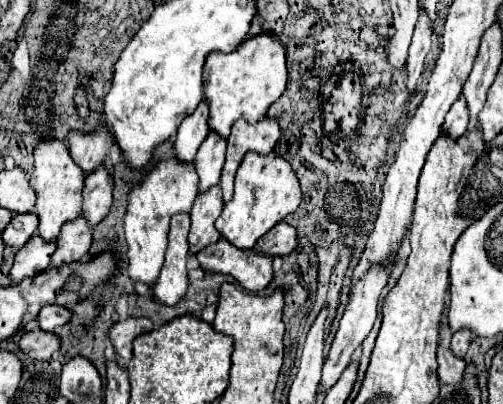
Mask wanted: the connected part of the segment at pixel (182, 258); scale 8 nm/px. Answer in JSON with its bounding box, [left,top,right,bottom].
[151,214,189,306]

